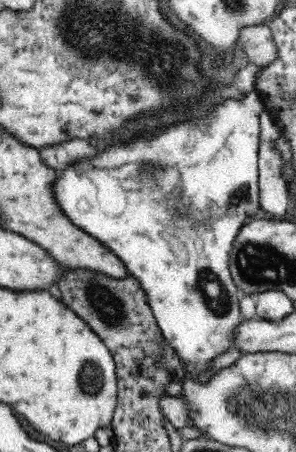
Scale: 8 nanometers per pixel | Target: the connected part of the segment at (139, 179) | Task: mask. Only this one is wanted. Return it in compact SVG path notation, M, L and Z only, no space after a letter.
M254 90L251 93L246 95L246 100L244 103L225 103L222 104L222 107L218 108L218 112L210 113L210 118L206 118L206 120L196 120L196 122L188 122L188 126L184 128L184 124L182 126L178 126L178 128L170 128L168 132L162 132L162 134L156 134L156 136L152 136L152 138L138 138L138 140L128 141L127 144L118 145L117 147L108 148L103 153L100 153L94 160L79 162L76 168L68 168L68 170L64 171L64 176L62 176L62 180L60 182L60 201L61 207L65 209L65 212L68 213L69 217L74 221L74 224L81 225L82 228L85 229L86 232L90 233L92 236L96 236L98 240L105 242L106 245L110 246L114 252L117 253L118 256L121 257L122 260L125 261L126 266L129 268L129 271L132 272L132 276L136 277L141 283L142 286L146 289L147 296L149 297L149 303L151 308L153 309L154 316L156 317L158 326L161 328L165 339L168 340L168 344L172 347L172 350L176 353L176 356L180 359L180 363L183 365L183 369L185 371L184 379L185 380L195 380L196 383L200 383L196 378L204 378L204 376L208 376L210 374L210 369L217 364L217 360L221 358L222 355L225 355L228 351L232 350L235 346L237 346L237 340L240 339L240 326L242 322L244 322L244 315L240 312L240 299L241 295L244 293L238 288L238 285L234 282L233 276L231 275L231 270L229 267L229 254L232 249L235 236L238 234L238 228L240 228L244 223L248 222L249 219L252 219L254 215L259 210L258 206L258 195L256 186L259 180L259 166L260 166L260 158L259 158L259 144L260 144L260 126L259 126L259 115L263 112L263 106L259 103L258 95L254 95Z

